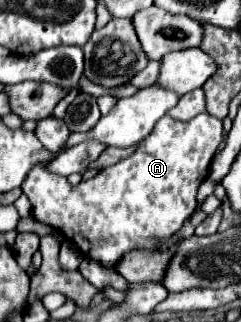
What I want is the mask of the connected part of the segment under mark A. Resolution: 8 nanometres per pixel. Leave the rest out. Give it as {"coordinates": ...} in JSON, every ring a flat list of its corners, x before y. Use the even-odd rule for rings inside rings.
{"coordinates":[[199,114,193,120,181,122,171,116,163,116,159,124,155,124,155,130,147,140,143,140,135,154,101,170,91,180,81,180,77,186,71,186,65,176,55,176,49,172,47,164,35,164,31,172,27,174,27,180,23,180,21,190,25,190,31,206,33,216,47,226,57,228,69,242,73,242,85,258,91,258,93,262,105,266,105,268,117,268,121,258,131,250,157,250,157,246,179,232,179,228,185,224,185,220,195,212,197,206,197,188,207,178,209,164,213,160,213,154,223,138,223,124,213,118,211,114]]}

